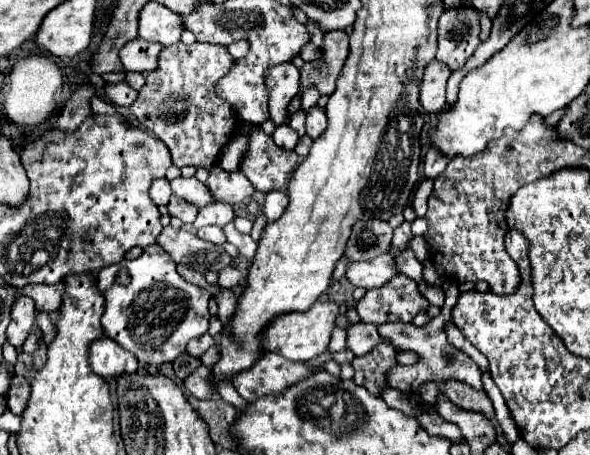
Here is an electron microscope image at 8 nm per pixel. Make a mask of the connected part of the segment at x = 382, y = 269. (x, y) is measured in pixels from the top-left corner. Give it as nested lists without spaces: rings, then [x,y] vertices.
[[[390,252],[380,254],[372,260],[364,260],[364,262],[348,262],[346,264],[346,278],[354,284],[354,286],[362,286],[362,288],[376,288],[382,286],[384,282],[388,282],[394,274],[398,274],[394,256]]]

